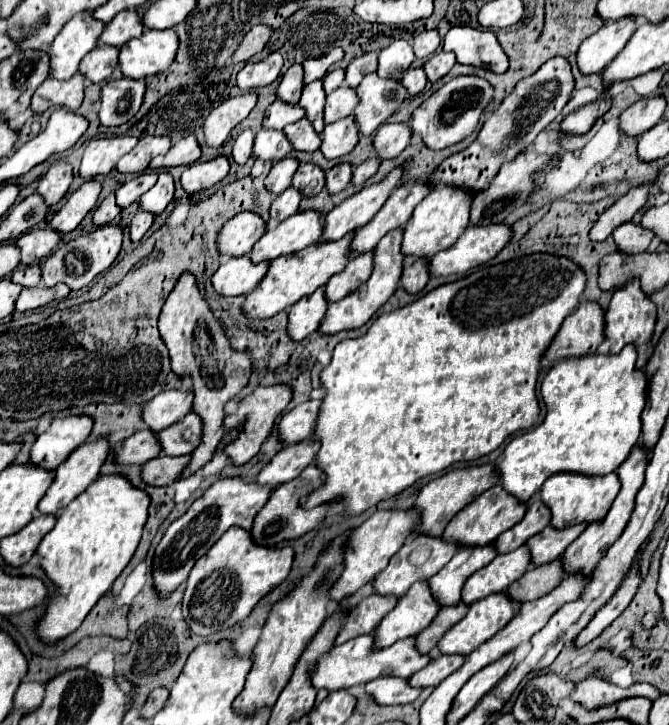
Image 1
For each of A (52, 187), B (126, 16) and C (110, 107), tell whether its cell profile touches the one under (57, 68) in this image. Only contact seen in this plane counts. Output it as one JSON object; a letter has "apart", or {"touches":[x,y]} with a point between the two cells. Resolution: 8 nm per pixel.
{"A":"apart","B":{"touches":[100,34]},"C":"apart"}

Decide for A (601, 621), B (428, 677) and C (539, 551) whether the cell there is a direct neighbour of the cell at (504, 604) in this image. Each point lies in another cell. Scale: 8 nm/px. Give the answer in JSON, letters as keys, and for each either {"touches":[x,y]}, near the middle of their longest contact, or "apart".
{"A":"apart","B":{"touches":[449,654]},"C":"apart"}

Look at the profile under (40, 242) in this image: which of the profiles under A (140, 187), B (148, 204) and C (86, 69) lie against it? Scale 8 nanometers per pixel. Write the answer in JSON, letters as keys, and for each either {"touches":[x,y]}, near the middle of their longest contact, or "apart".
{"A":"apart","B":"apart","C":"apart"}

